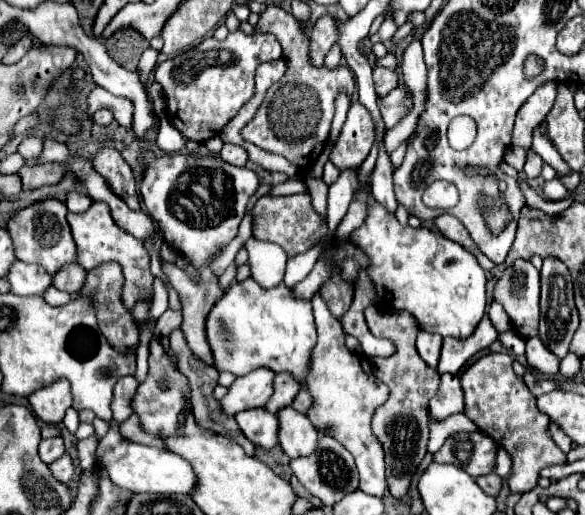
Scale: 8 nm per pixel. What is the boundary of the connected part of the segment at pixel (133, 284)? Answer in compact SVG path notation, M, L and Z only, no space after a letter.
M93 202L87 212L81 212L81 214L69 212L67 222L71 226L71 232L73 232L73 238L77 244L77 264L81 264L85 270L91 270L109 260L115 260L121 264L123 274L125 274L123 304L127 308L133 308L137 302L141 302L147 286L149 286L149 294L153 294L153 274L149 270L149 260L151 260L149 252L145 250L145 246L139 240L135 240L131 234L127 234L125 230L121 230L115 224L107 204Z

